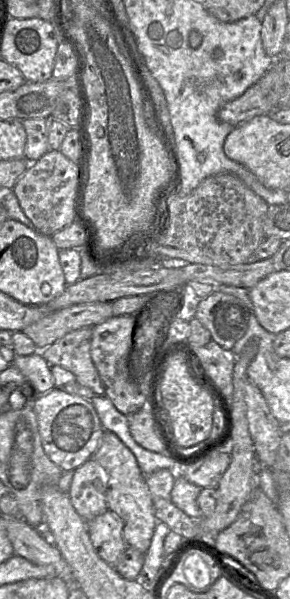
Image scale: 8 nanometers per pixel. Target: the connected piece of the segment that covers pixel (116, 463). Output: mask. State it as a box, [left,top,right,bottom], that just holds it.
[92,431,157,554]

